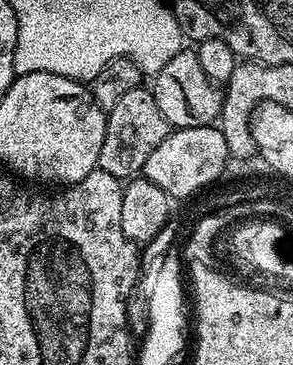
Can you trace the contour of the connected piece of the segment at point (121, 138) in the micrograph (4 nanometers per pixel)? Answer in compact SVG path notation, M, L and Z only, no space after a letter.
M145 85L132 88L112 108L106 116L106 131L104 145L100 148L98 169L112 172L112 176L129 180L141 175L144 164L148 164L148 156L169 136L172 127L160 112L154 99L153 89Z

